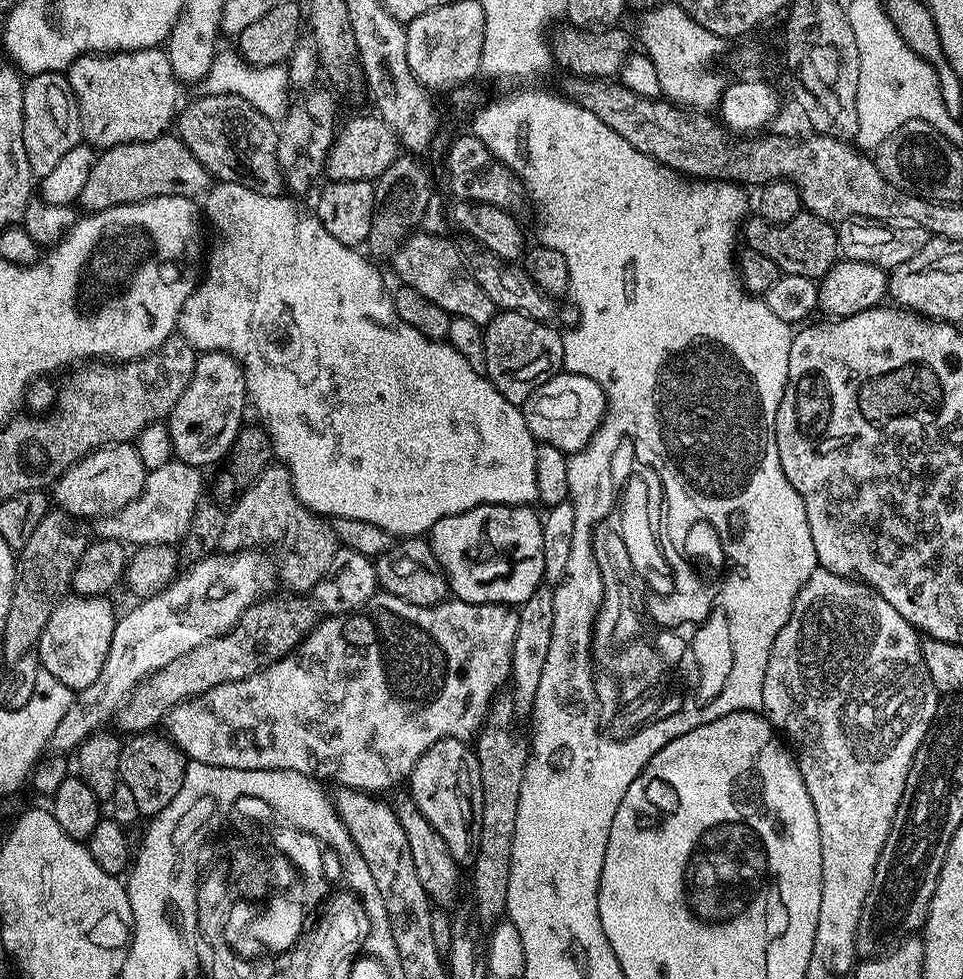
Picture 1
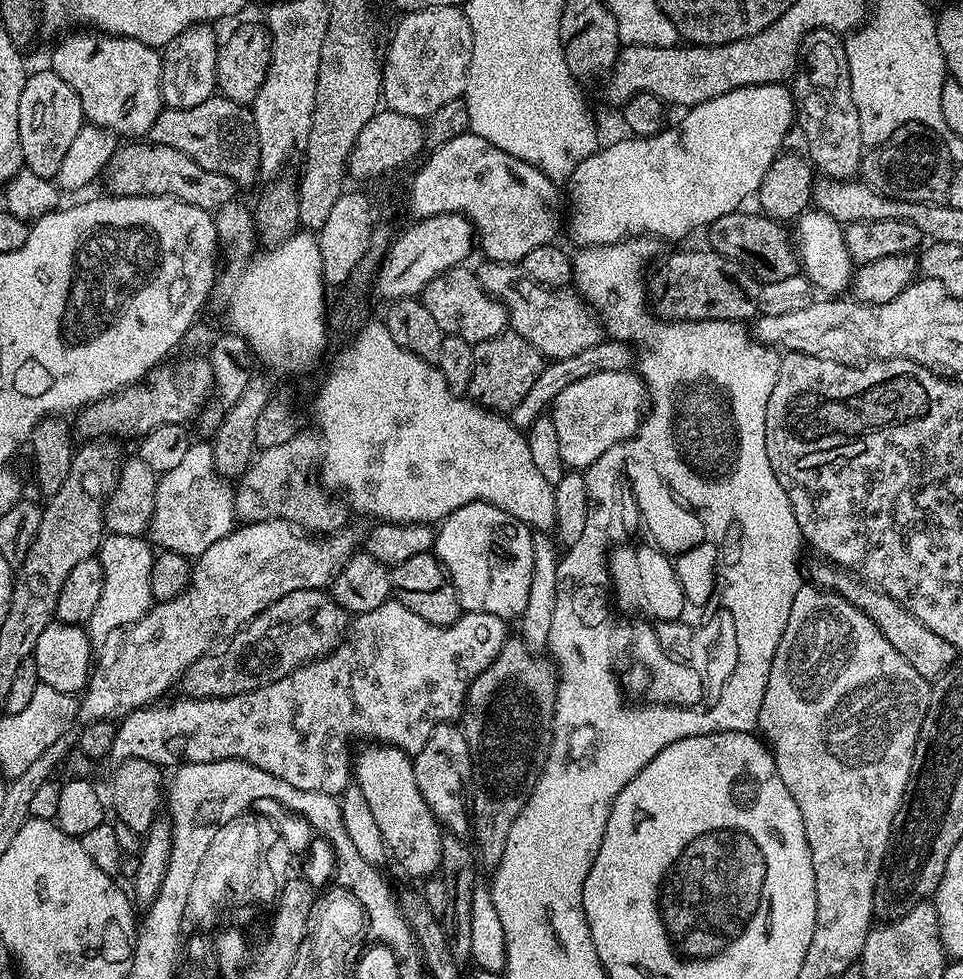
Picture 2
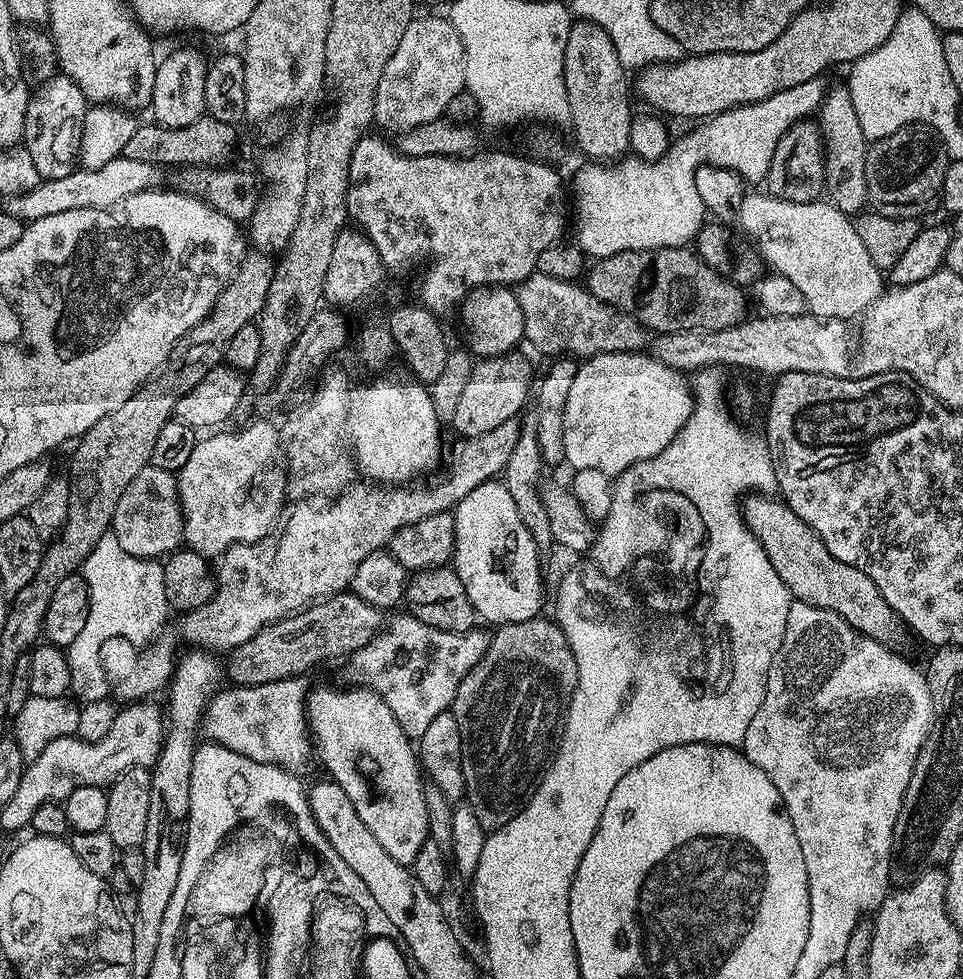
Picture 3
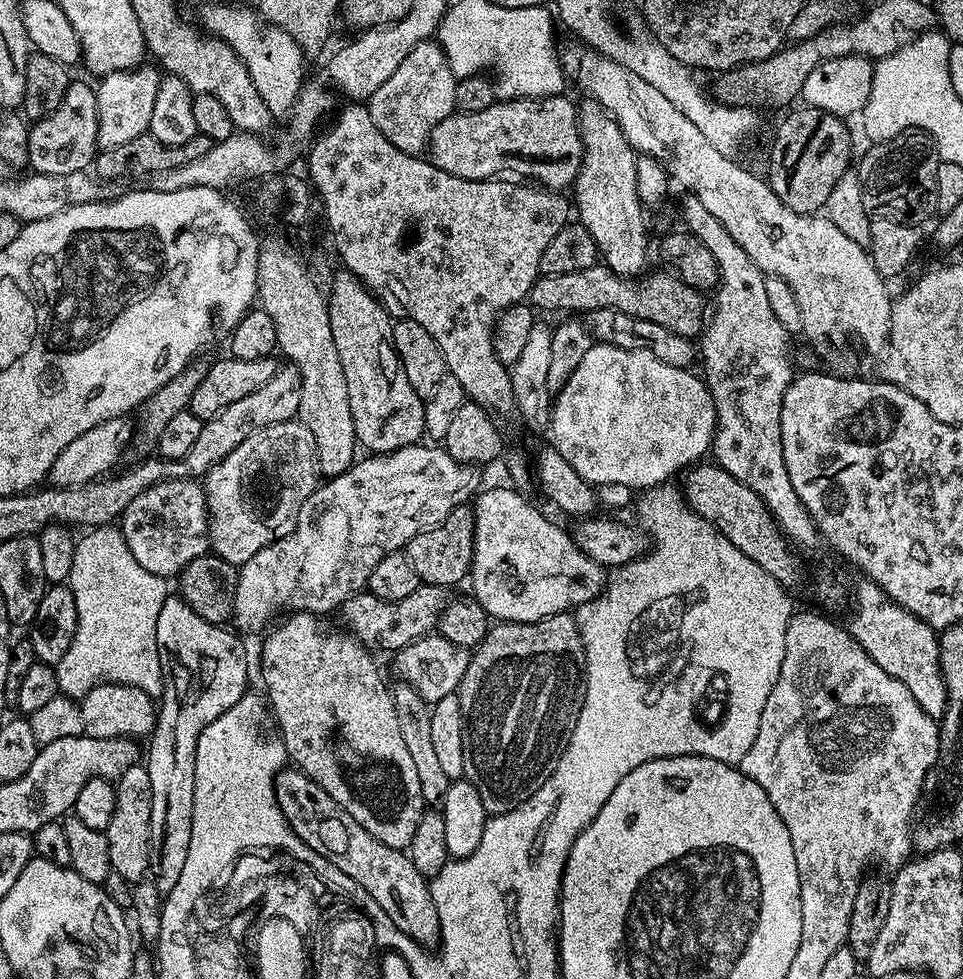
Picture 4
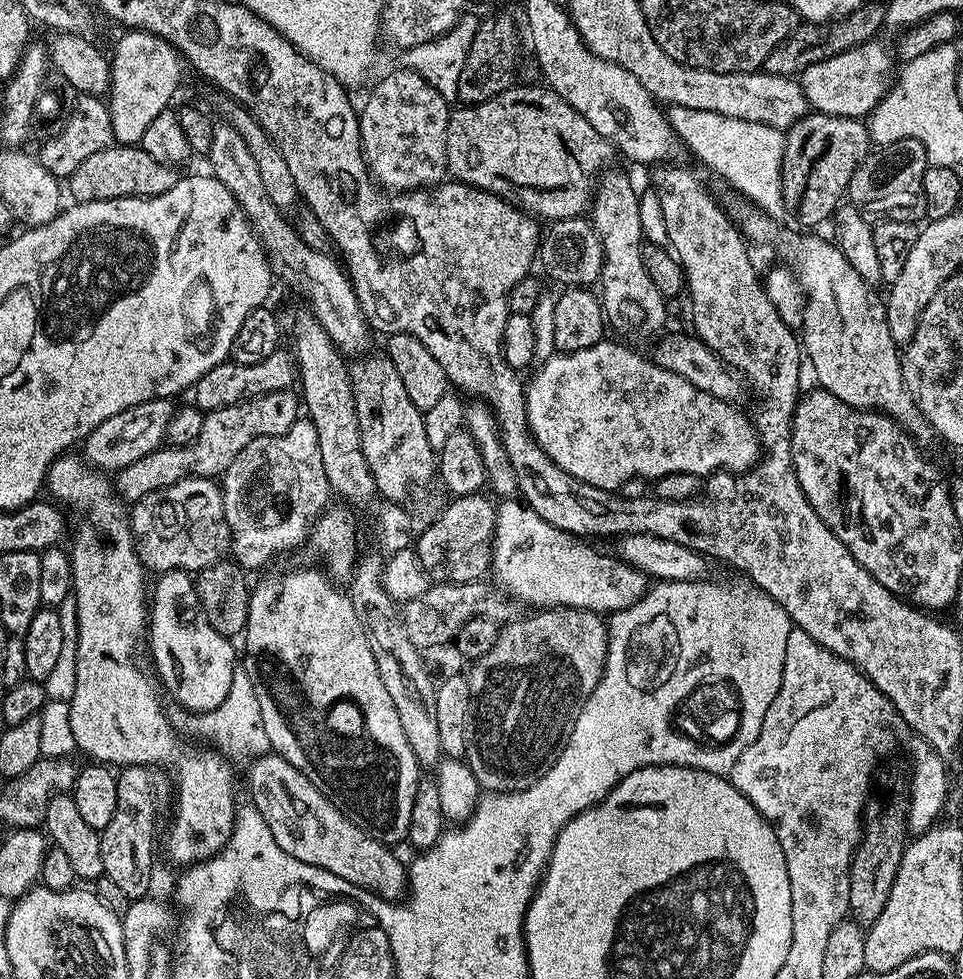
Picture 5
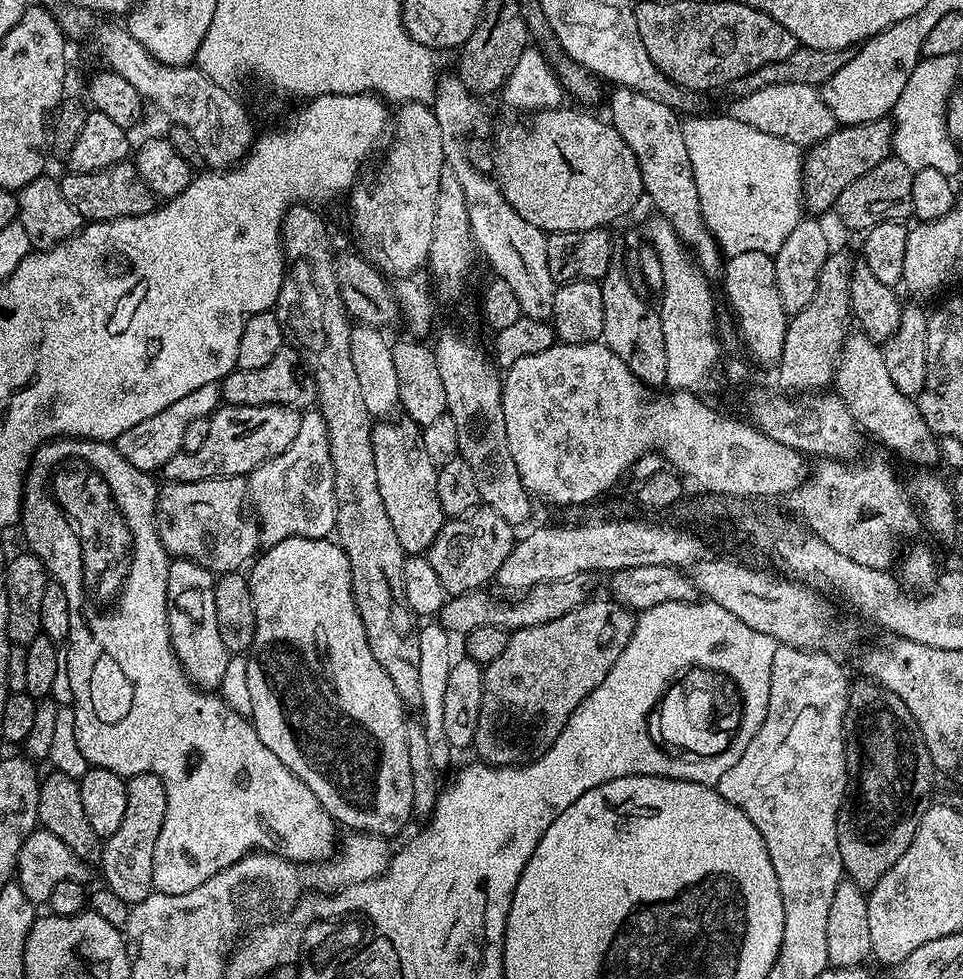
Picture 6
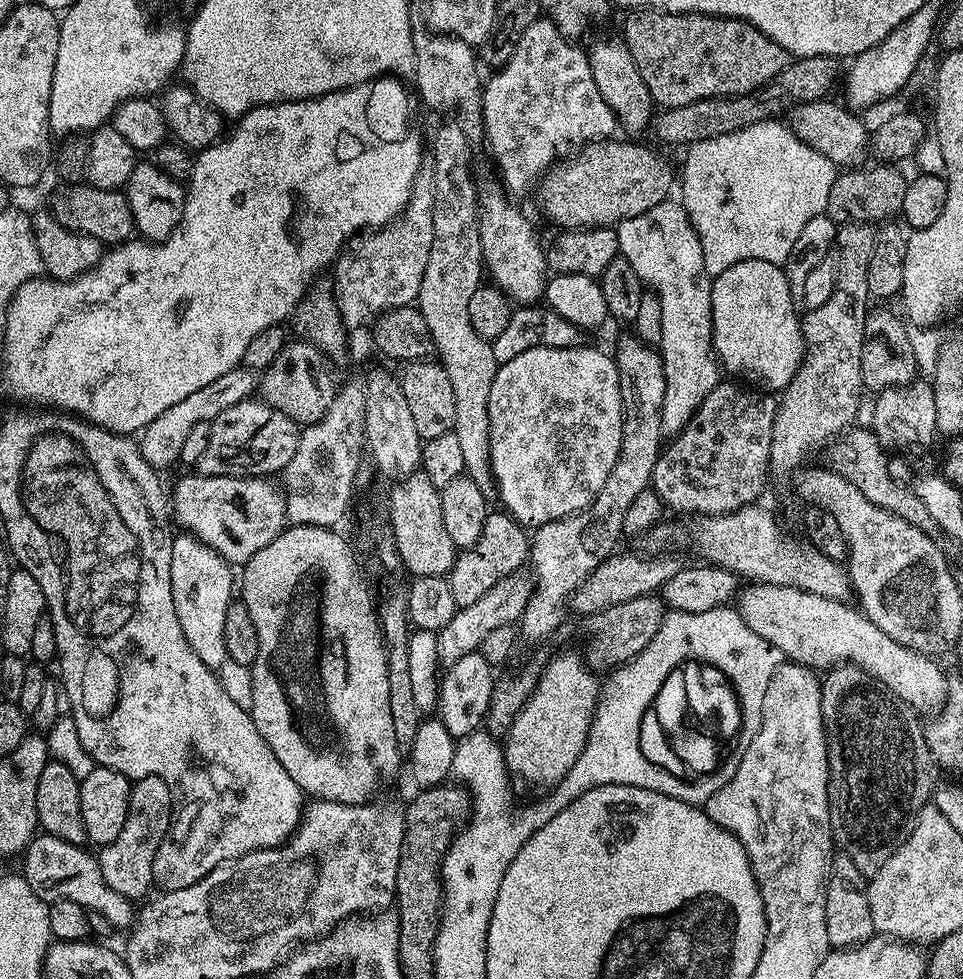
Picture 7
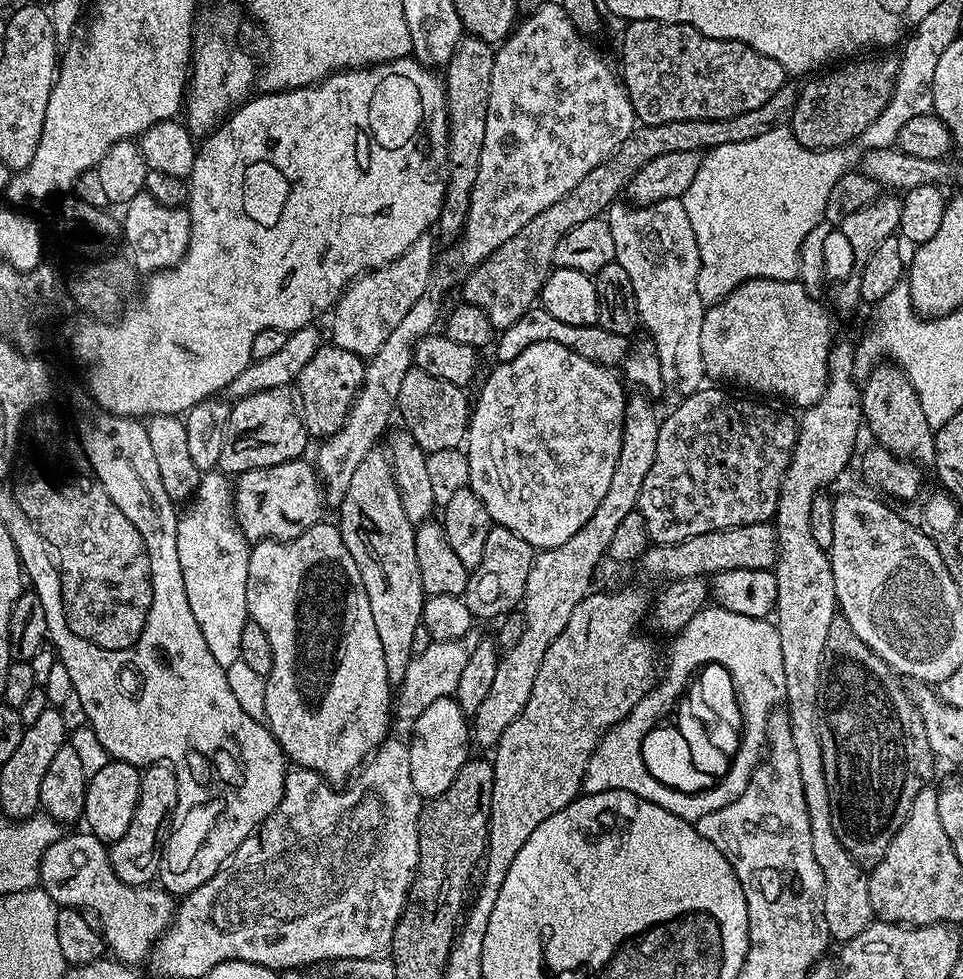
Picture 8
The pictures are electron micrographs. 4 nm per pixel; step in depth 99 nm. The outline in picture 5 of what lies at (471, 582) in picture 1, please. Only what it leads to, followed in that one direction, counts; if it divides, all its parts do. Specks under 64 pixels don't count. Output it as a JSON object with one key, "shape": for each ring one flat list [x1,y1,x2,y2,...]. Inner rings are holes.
{"shape":[[504,498,499,501,496,510,496,529,492,543,492,566,490,576,500,591,508,593,513,600,528,604,536,610,546,608,586,608,589,612,611,614,621,612,634,602,638,602,648,593,650,577,642,570,630,566,619,555,607,556,604,552,595,552,583,541,558,530,546,522,546,518,538,518,529,504,520,498]]}

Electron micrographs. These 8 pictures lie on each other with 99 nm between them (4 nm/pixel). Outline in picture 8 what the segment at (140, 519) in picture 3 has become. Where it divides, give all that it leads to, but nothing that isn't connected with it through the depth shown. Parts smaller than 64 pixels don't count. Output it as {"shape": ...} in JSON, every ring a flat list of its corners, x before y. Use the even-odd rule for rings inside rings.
{"shape":[[301,458,278,466,255,468,235,477,232,511,237,528,249,542,293,540,310,526,321,523,326,509,326,492,313,465]]}

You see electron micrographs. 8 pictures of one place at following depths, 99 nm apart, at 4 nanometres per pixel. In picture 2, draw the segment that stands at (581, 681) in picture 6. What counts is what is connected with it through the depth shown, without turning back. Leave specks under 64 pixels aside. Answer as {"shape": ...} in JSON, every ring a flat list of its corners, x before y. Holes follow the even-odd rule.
{"shape":[[509,638,498,650,498,658,468,688,462,727,472,763,470,836,476,839,481,869,498,866,510,826,514,826,514,818,526,806,546,766,552,748,557,683,558,669,547,655,537,654,524,640]]}

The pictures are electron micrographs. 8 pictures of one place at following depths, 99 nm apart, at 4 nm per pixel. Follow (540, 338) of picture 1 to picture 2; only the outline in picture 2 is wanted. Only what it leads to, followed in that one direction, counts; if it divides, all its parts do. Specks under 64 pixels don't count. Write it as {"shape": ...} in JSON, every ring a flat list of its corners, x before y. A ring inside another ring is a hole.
{"shape":[[511,330,502,331,494,338,475,345,472,353,474,370,466,392,477,404,482,404,489,410,510,410,522,402,530,386,534,386,534,378,542,374,546,363,545,356,539,350]]}

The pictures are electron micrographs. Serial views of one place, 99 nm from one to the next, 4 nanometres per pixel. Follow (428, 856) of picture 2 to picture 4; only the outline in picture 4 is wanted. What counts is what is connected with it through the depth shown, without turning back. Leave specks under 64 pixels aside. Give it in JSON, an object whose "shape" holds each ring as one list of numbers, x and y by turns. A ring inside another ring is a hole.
{"shape":[[294,612,285,615,263,637,260,676,264,679,263,691,270,712,276,715,276,724,280,727,279,739,284,741,289,761,318,782,318,786,322,786,322,790,326,790,326,794,330,794,330,798,334,798,334,802,338,802,338,806,342,806,362,830,370,830,370,834,386,846,406,850,426,805,417,768,402,739,402,726,398,726,398,710,392,701,389,685,384,685,369,649,347,631,335,632,320,620,323,619,311,612]]}

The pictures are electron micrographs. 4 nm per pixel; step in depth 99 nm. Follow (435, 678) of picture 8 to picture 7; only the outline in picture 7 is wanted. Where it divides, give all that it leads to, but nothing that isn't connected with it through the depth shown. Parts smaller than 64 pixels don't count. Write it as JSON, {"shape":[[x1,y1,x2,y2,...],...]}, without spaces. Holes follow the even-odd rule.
{"shape":[[524,574,501,576,497,584,490,586,490,590,486,590,486,594,478,598,478,602,465,608,457,608,454,618,450,618,448,625,436,638,441,665,453,664,458,662,458,658,462,658,462,654,477,651,482,638,486,638,486,634,491,634,493,630,498,630,498,626,515,625,526,610,526,602,532,593,532,586,533,581,529,577,527,580]]}

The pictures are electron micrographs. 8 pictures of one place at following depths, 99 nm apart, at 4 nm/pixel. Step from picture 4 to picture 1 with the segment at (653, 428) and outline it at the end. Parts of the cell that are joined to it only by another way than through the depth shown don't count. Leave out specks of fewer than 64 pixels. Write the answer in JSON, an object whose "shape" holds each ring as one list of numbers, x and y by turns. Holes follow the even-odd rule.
{"shape":[[564,370,535,388,525,398,522,411,526,426,530,426,530,434,535,440,554,446,566,454,575,454,582,452,592,441,592,435,600,429,604,413,608,411,608,398,598,382]]}

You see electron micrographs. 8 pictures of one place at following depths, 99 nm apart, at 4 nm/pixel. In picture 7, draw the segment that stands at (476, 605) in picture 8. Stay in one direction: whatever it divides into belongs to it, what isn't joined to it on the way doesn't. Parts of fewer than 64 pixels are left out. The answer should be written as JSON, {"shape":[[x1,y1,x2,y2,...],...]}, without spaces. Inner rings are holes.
{"shape":[[493,511,484,522,484,529,474,542,472,548,463,549,457,555,456,561,452,563,452,568,448,571,447,581,450,586,450,594,454,594,454,602,457,608,465,608,478,602,490,586,498,583,501,576,514,576,525,567,530,556,530,536,525,525,519,524,512,519,507,511],[525,532,525,533,524,533]]}

